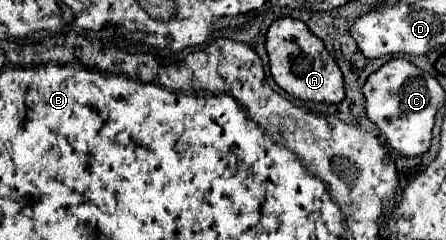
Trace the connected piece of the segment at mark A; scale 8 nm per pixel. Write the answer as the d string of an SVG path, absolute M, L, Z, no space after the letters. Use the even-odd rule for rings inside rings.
M281 17L275 19L267 31L267 53L269 53L269 67L275 83L287 91L289 95L303 99L303 101L317 101L317 103L341 103L343 93L343 75L335 63L335 59L327 53L323 41L313 35L303 21ZM311 49L311 55L305 53Z

